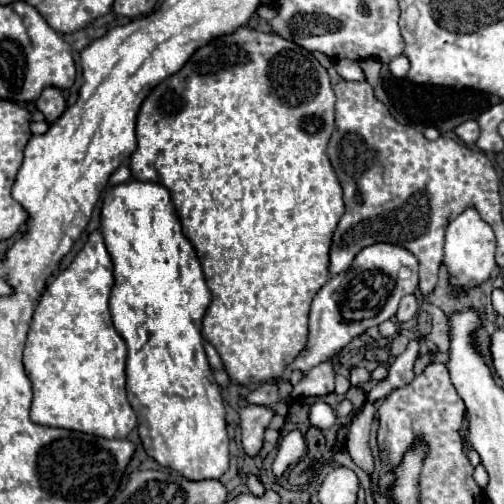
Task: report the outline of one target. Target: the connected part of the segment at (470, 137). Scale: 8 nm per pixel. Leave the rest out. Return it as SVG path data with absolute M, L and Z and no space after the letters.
M467 120L467 122L459 124L459 126L455 128L455 134L457 134L463 142L467 142L467 144L475 144L477 138L479 138L479 124L477 124L477 120Z

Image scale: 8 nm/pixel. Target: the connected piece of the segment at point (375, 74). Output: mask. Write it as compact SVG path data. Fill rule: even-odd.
M367 58L367 60L361 60L359 66L363 68L365 72L365 78L371 86L377 86L379 82L379 70L381 70L381 62L379 60L373 60L373 58Z

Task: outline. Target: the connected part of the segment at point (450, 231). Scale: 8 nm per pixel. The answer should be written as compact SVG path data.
M475 206L465 208L453 222L449 222L445 232L445 264L451 272L451 284L459 286L459 290L485 282L495 268L495 234L493 228L479 216Z

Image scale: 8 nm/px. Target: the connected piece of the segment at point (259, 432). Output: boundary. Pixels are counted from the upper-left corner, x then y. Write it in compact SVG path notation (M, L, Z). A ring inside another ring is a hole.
M245 406L239 410L241 416L241 442L243 442L243 450L247 456L255 456L261 450L263 444L263 430L269 426L271 418L275 416L273 408L267 406Z

